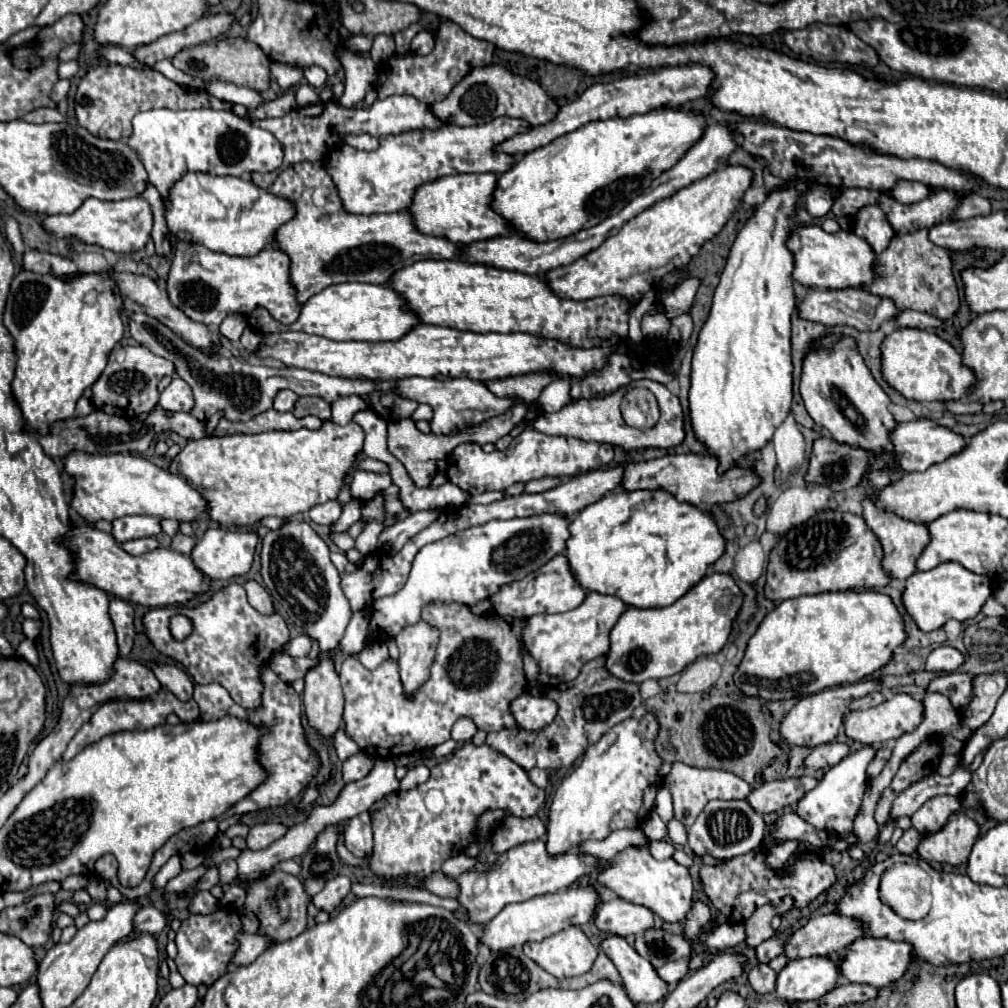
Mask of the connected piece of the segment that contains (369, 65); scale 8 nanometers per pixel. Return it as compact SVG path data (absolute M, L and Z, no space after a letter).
M350 51L340 53L344 65L344 95L338 99L340 105L356 105L368 91L376 87L378 67L370 57L360 57Z

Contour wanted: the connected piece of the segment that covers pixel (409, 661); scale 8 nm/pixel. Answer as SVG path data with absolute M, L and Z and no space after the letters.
M420 621L416 625L410 625L408 629L402 629L394 639L400 651L398 667L404 695L406 699L412 699L430 677L430 665L438 645L438 633L436 629Z

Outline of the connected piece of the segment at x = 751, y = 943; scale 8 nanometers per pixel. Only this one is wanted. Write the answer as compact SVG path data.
M782 897L780 905L762 905L758 907L752 917L748 921L744 921L744 927L746 927L746 949L754 949L756 945L760 945L762 941L770 939L774 935L774 929L770 927L770 921L774 915L784 915L788 913L792 907L792 897Z

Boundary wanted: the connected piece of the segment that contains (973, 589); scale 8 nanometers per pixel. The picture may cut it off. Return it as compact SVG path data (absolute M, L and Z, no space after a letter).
M940 563L936 569L924 573L918 571L906 579L902 603L920 631L934 631L940 629L948 619L974 619L980 613L980 607L986 603L986 599L992 597L992 589L994 583L990 577L968 573L968 569L956 563Z

